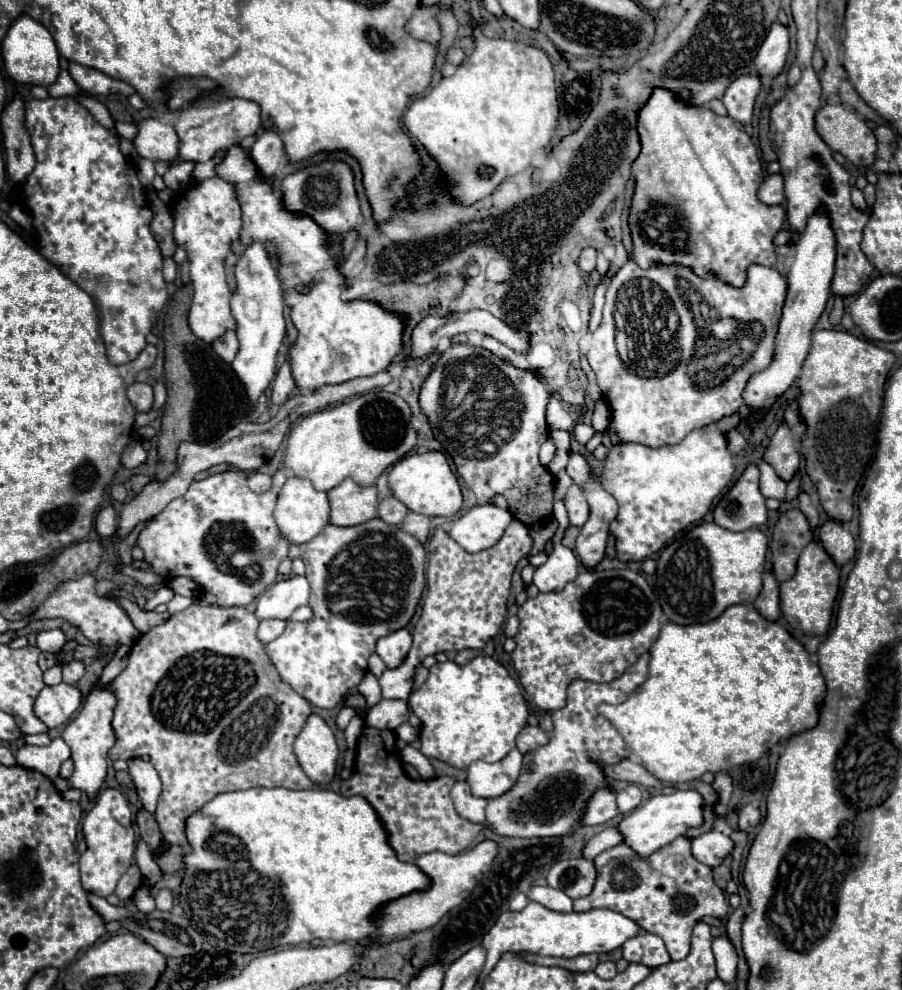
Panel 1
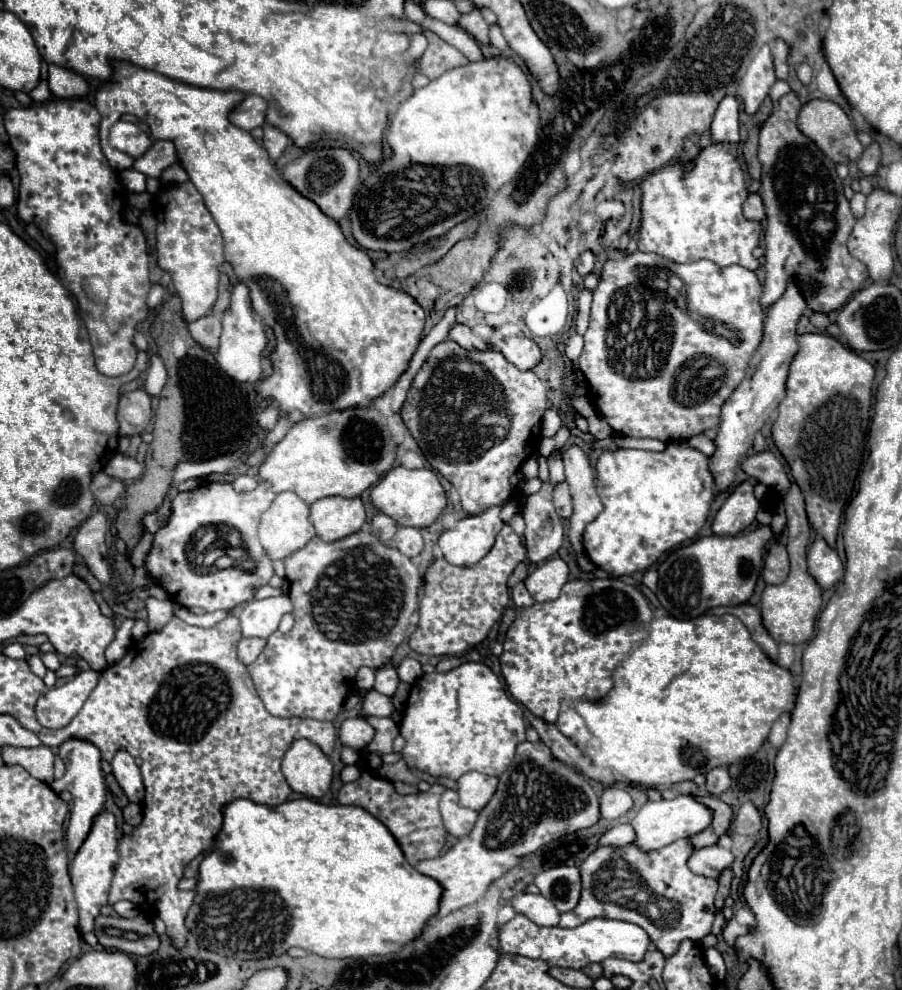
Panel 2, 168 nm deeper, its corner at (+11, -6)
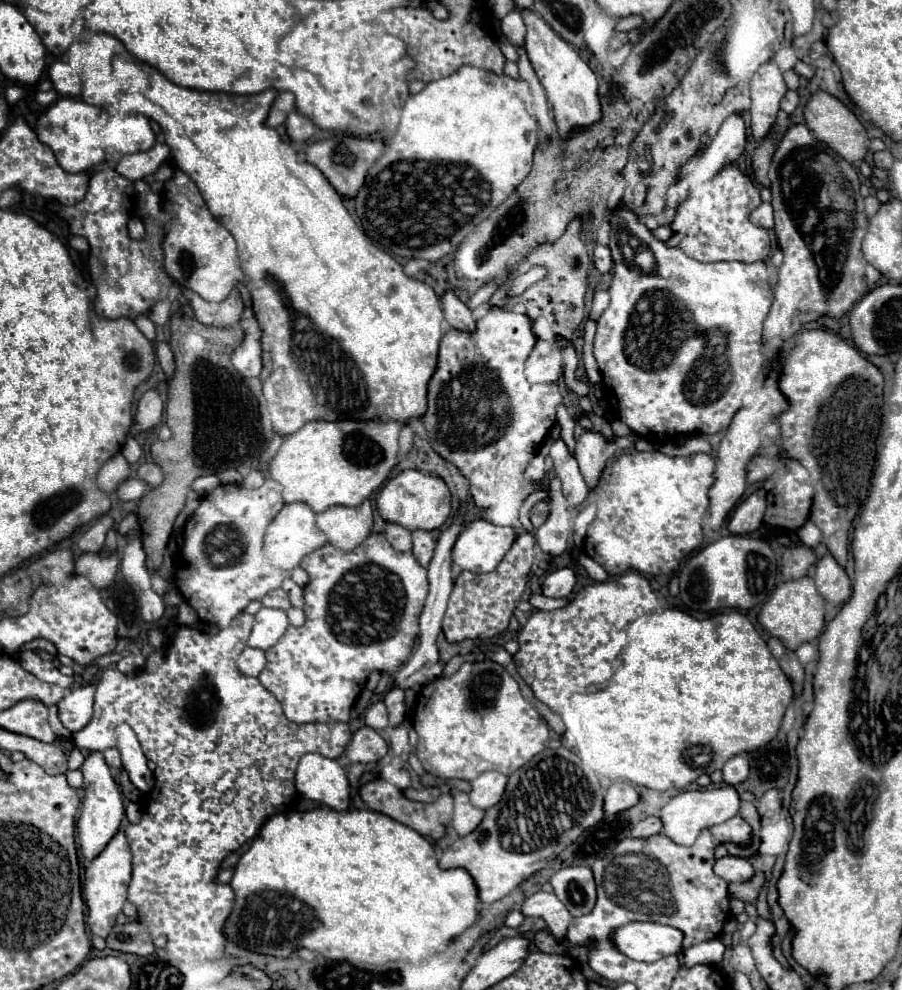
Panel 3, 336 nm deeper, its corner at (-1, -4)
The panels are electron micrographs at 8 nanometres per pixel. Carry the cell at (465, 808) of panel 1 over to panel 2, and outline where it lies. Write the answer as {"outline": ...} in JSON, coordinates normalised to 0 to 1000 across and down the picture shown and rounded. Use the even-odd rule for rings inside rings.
{"outline":[[[494,797],[488,807],[488,821],[492,827],[492,835],[503,845],[514,845],[519,839],[523,839],[530,821],[523,817],[517,817],[508,811],[508,801]]]}

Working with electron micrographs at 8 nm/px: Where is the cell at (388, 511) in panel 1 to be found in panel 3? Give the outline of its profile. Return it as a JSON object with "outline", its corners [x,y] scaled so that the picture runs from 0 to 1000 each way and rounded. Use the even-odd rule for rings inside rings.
{"outline":[[[430,528],[428,530],[428,536],[426,540],[430,542],[432,551],[439,555],[439,557],[455,557],[457,553],[457,544],[455,544],[455,536],[441,528]]]}

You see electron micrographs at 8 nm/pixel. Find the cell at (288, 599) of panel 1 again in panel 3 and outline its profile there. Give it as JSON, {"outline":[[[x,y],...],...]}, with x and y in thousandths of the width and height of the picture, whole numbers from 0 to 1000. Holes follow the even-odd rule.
{"outline":[[[290,613],[282,623],[282,633],[275,645],[275,654],[286,654],[293,658],[299,656],[315,641],[317,633],[319,633],[317,617]]]}

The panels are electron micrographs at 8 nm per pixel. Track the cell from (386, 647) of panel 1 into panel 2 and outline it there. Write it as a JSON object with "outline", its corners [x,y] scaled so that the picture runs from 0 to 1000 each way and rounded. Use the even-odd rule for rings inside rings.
{"outline":[[[428,670],[424,672],[421,676],[417,676],[417,690],[415,690],[415,696],[428,704],[435,704],[437,698],[441,694],[441,682],[439,682],[439,676]]]}

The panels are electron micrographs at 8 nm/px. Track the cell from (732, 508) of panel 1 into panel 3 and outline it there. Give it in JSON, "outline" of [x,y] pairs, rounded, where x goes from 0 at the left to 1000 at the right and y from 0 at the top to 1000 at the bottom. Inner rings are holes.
{"outline":[[[840,494],[814,514],[807,526],[807,536],[814,540],[827,540],[840,536],[845,532],[847,516],[849,516],[849,496]]]}

